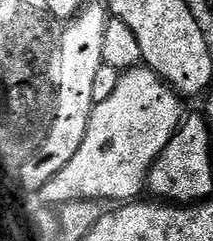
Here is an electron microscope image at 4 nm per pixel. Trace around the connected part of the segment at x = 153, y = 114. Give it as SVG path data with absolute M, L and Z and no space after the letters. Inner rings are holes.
M140 66L122 73L117 90L92 110L81 150L73 154L69 166L57 178L41 186L38 199L47 206L62 206L78 200L131 202L142 197L139 195L144 195L153 162L165 150L185 115L179 103L179 93L153 69Z

